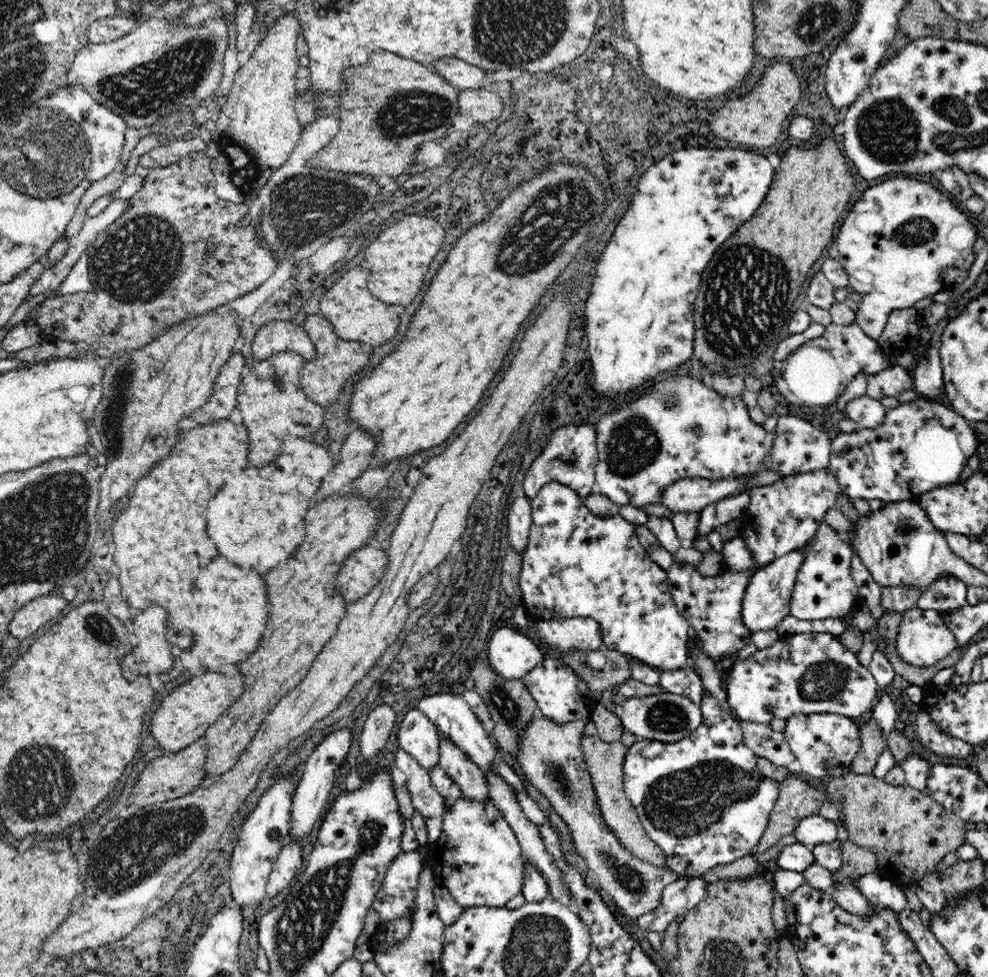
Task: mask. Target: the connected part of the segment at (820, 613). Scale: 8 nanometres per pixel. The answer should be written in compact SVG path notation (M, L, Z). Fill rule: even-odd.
M826 523L820 524L802 550L806 552L806 558L798 570L789 602L789 613L800 620L824 621L834 618L846 620L862 601L852 577L851 561L856 556L855 550L846 539L840 537L840 533Z

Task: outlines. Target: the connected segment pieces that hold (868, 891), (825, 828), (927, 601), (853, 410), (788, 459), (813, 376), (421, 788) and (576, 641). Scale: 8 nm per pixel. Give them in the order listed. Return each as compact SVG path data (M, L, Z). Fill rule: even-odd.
M880 874L867 875L862 888L862 895L868 897L868 901L877 908L889 908L898 913L907 908L908 901L900 885Z
M818 814L802 818L796 825L793 836L796 836L796 841L812 848L836 841L837 831L838 826L832 820Z
M940 578L926 592L921 592L916 607L921 610L948 611L958 610L967 602L967 585L962 580Z
M864 394L854 400L850 400L844 408L844 416L859 426L874 430L876 426L882 426L884 416L886 416L886 408L881 401Z
M780 416L774 433L774 442L764 461L763 470L772 470L785 477L819 471L829 466L832 439L823 431L816 429L809 421L796 416Z
M855 322L846 326L832 323L821 337L809 340L783 360L783 368L774 383L789 403L829 405L838 400L856 374L861 372L867 377L892 366L888 355Z
M398 748L395 767L405 774L405 785L409 790L415 810L422 814L428 830L427 838L434 842L442 834L442 820L447 811L446 799L436 790L427 770L424 770L410 754Z
M575 617L535 624L541 642L568 654L572 650L595 651L603 648L600 625L589 617Z

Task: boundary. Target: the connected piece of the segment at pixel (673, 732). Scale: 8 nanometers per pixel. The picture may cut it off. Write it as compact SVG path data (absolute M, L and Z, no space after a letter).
M664 692L645 698L627 699L619 707L619 718L626 731L634 733L639 739L657 740L673 743L685 739L702 724L703 716L700 706L688 698Z

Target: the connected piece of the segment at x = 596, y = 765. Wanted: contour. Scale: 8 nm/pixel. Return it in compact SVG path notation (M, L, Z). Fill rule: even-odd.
M596 737L595 739L583 739L580 746L591 776L597 807L600 809L608 830L616 835L624 849L628 849L639 859L657 867L668 867L664 852L645 831L639 816L636 814L634 805L623 789L623 764L627 753L626 745L620 739L614 742L606 742L602 741L600 737Z

